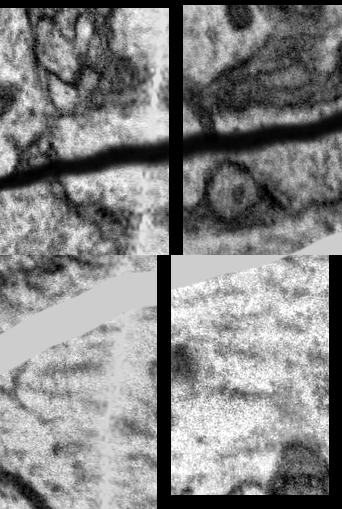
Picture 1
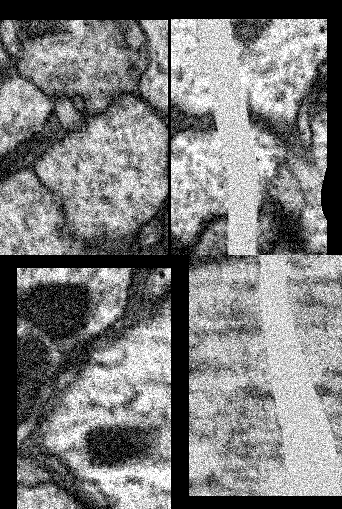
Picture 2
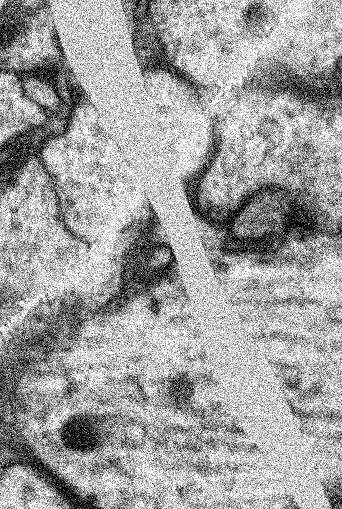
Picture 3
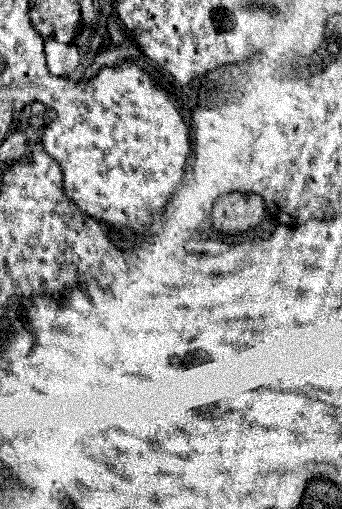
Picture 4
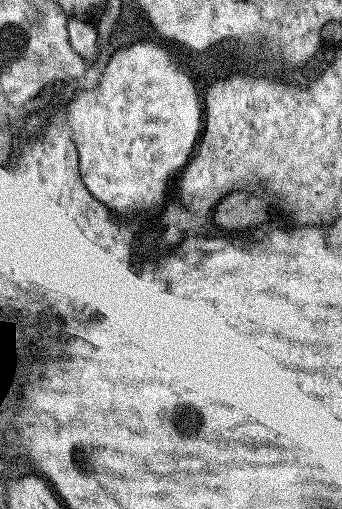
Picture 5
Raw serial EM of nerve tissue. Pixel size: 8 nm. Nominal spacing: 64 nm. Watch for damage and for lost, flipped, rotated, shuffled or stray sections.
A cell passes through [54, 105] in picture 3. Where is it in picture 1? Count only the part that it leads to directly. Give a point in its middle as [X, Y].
[64, 97]

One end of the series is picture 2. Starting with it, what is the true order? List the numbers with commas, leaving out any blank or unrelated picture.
2, 3, 5, 4, 1

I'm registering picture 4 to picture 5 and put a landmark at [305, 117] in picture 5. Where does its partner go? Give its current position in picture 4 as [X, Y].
[308, 113]

